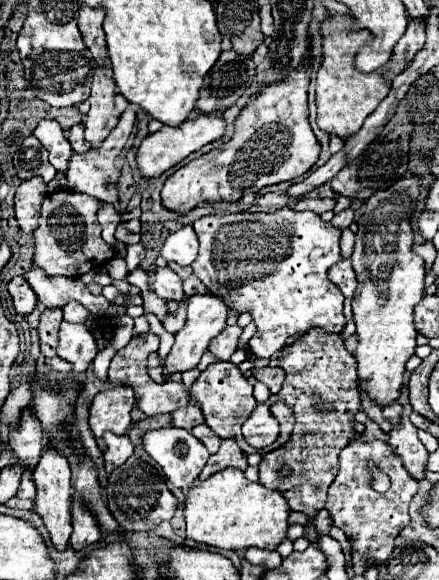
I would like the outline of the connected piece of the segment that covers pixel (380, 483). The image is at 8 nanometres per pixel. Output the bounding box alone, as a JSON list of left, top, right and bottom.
[369,464,389,492]

